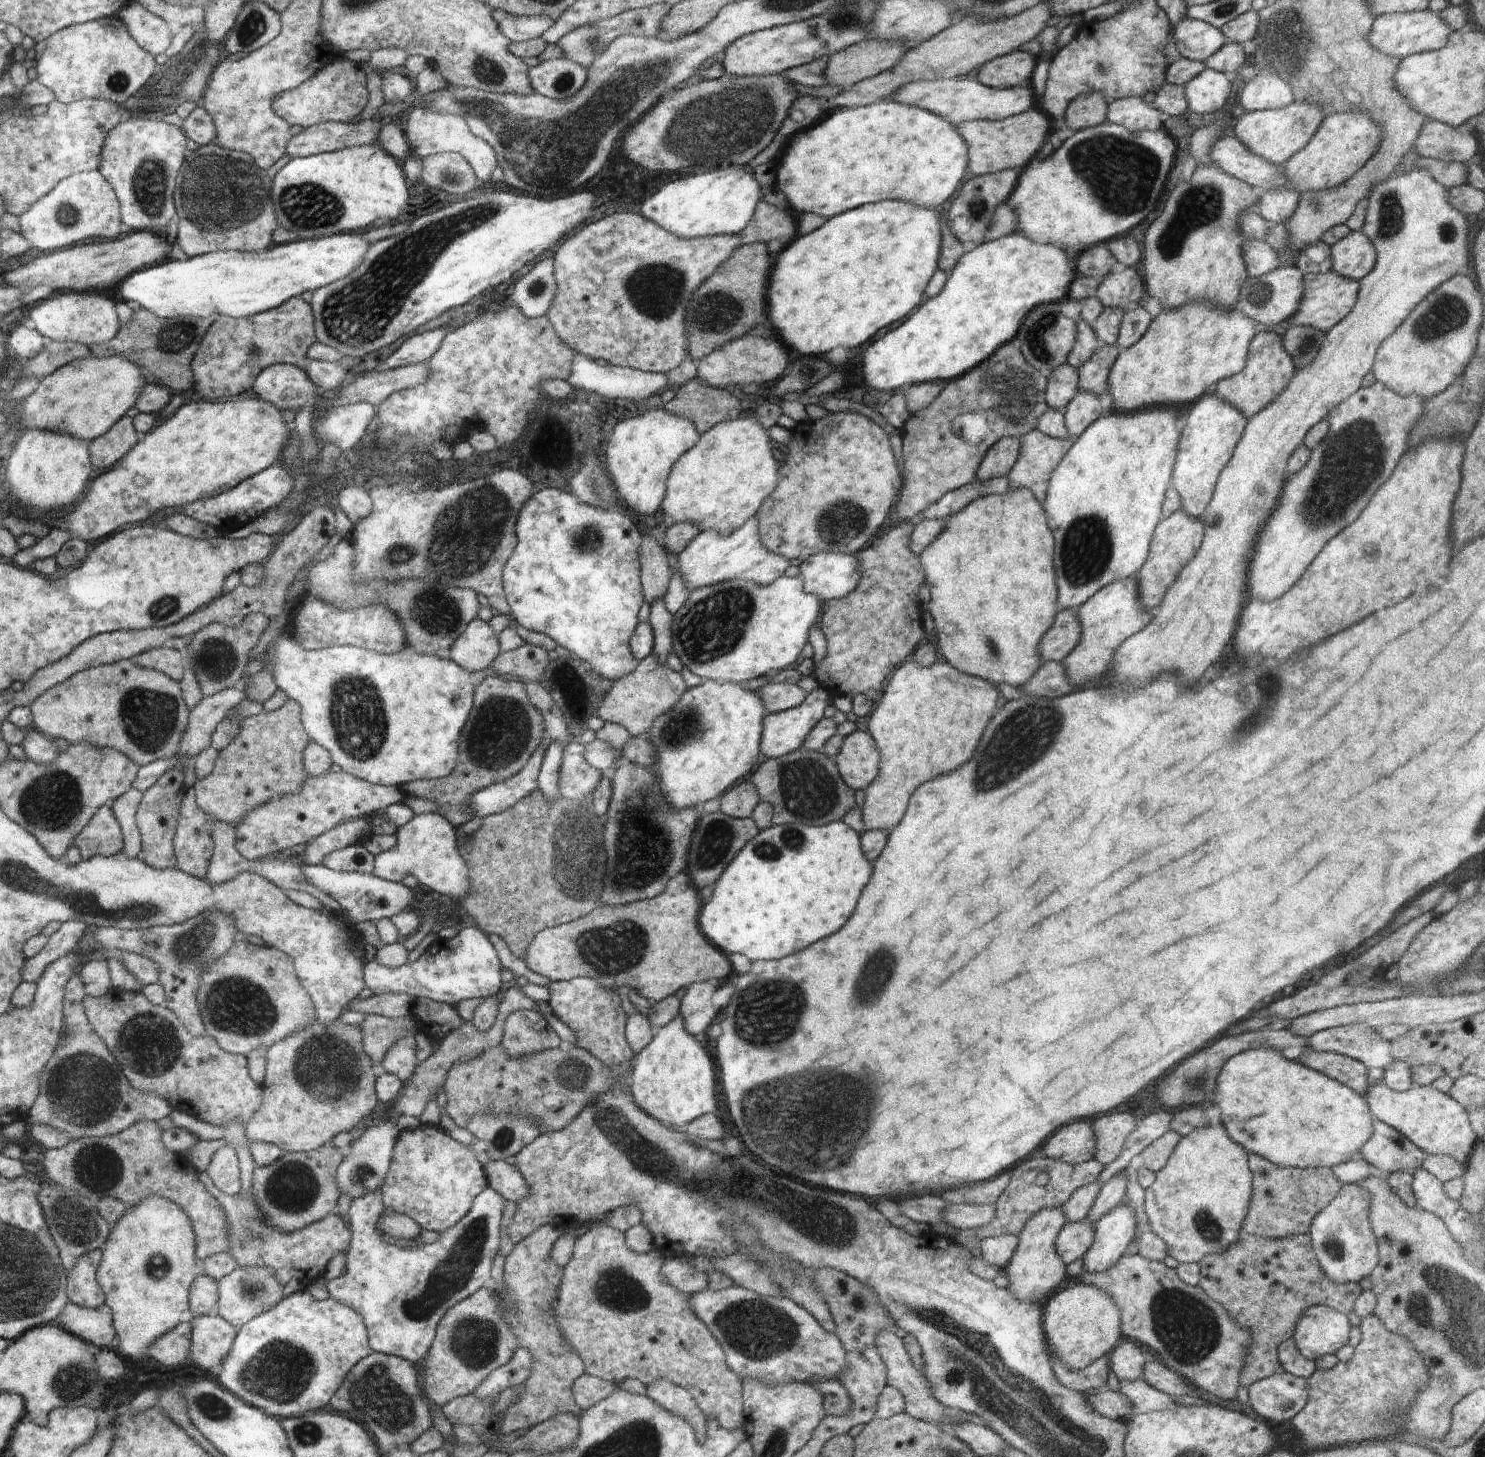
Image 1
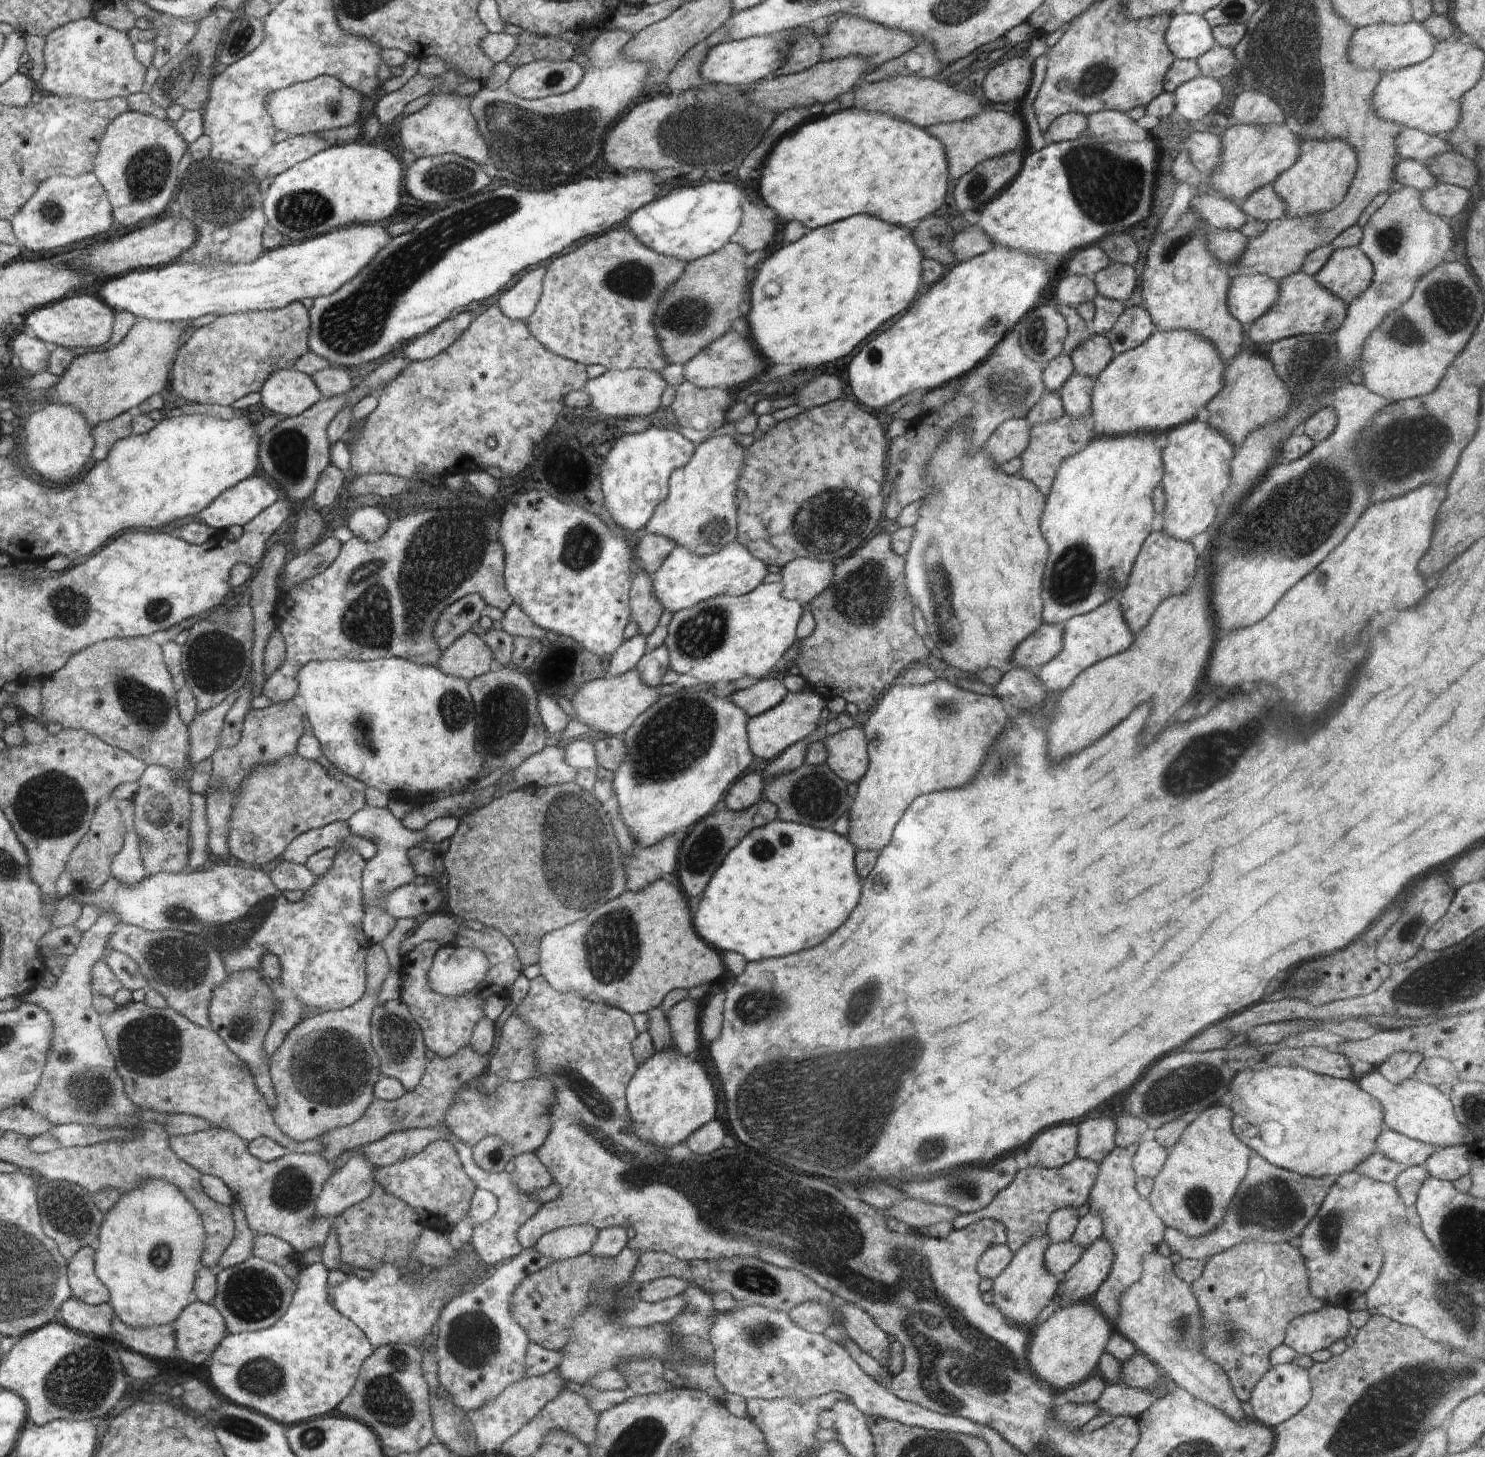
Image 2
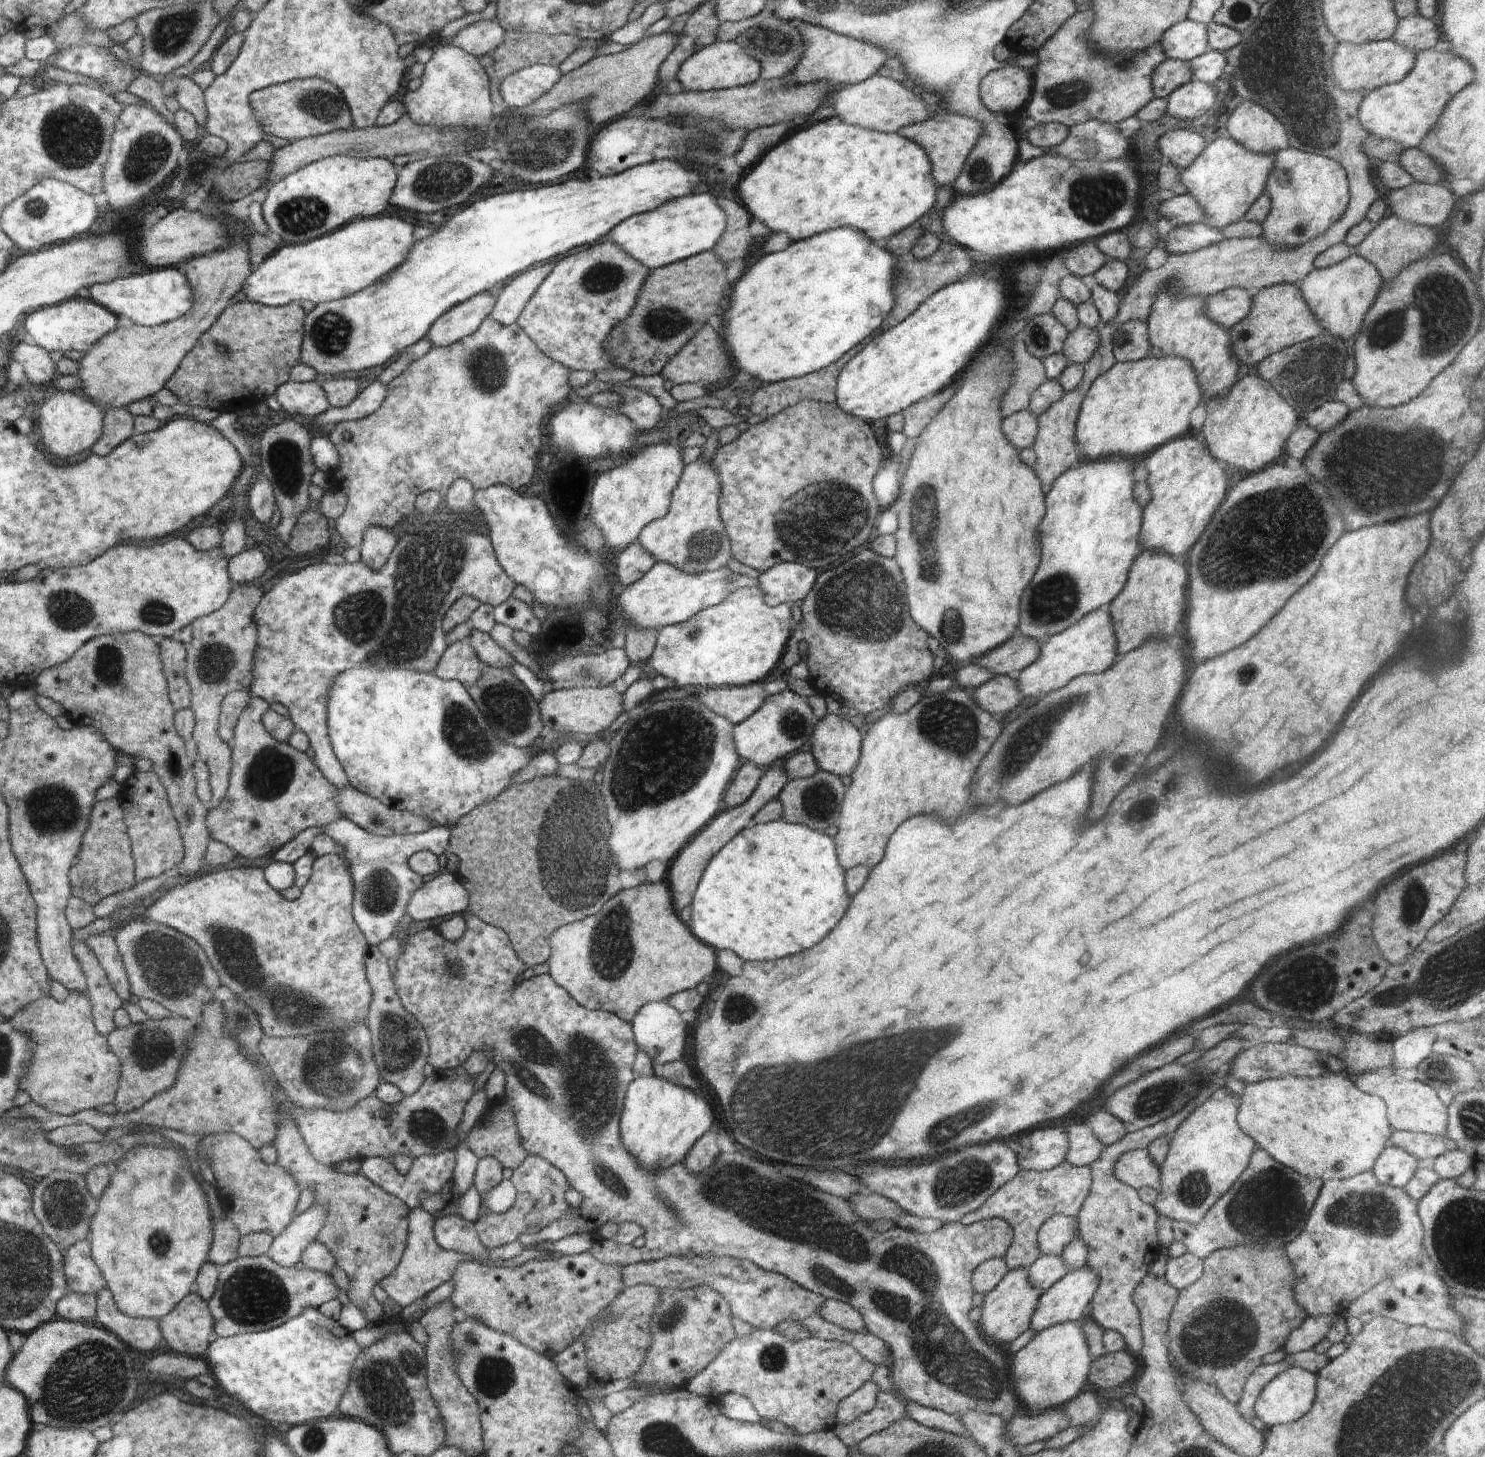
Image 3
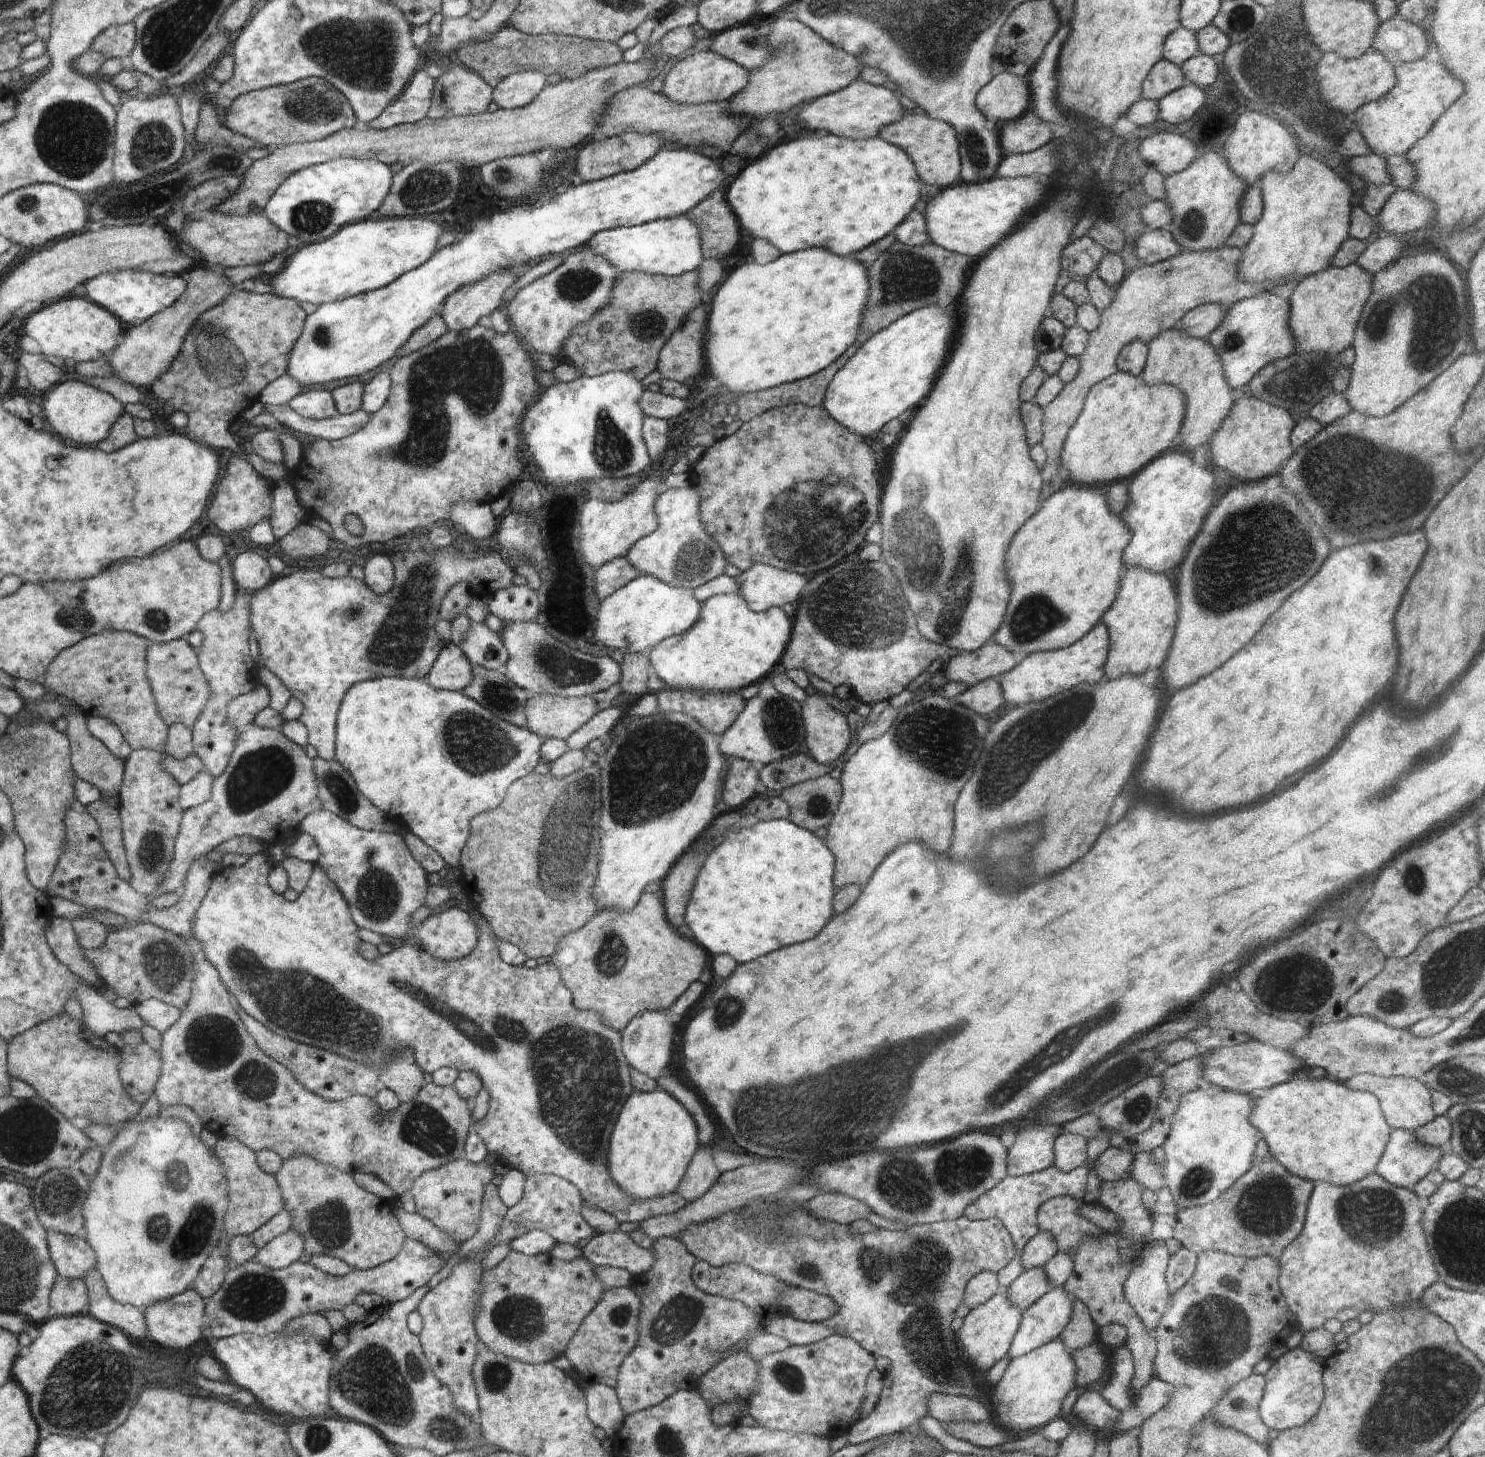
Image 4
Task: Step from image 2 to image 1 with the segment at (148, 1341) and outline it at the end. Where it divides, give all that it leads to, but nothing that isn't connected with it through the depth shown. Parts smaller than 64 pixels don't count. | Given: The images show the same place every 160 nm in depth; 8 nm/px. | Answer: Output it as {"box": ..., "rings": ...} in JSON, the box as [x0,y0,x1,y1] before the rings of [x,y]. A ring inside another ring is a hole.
{"box":[147,1320,191,1366],"rings":[[[190,1320],[176,1325],[164,1336],[157,1338],[147,1350],[147,1357],[158,1360],[164,1366],[178,1366],[189,1358],[191,1348]]]}

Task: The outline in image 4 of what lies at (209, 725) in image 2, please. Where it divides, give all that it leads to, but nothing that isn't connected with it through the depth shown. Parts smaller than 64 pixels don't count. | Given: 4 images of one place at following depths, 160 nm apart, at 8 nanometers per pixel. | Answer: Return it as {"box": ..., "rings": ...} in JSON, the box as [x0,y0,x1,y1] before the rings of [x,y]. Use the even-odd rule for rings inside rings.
{"box":[228,684,269,731],"rings":[[[258,684],[253,691],[237,696],[228,703],[228,723],[238,731],[244,730],[254,722],[260,712],[267,708],[269,702],[268,687]]]}

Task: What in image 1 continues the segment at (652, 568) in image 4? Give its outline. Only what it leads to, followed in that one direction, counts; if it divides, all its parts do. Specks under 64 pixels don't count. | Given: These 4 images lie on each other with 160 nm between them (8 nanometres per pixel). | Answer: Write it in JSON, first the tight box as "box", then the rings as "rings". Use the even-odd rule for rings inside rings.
{"box":[662,414,778,537],"rings":[[[743,414],[738,419],[720,422],[707,430],[699,438],[698,444],[684,453],[675,462],[670,477],[667,478],[667,492],[662,504],[664,527],[680,523],[692,523],[699,531],[716,531],[723,537],[732,534],[758,513],[764,499],[778,485],[778,464],[770,454],[768,434],[760,428],[755,417]]]}

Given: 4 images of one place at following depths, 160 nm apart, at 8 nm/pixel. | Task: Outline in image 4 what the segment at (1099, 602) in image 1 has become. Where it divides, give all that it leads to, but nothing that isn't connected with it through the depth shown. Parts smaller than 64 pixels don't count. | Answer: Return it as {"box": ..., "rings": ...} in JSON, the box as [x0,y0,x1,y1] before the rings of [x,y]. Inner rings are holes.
{"box":[999,620,1109,705],"rings":[[[1100,620],[1086,636],[1068,648],[1057,651],[1040,651],[1017,660],[1016,664],[999,678],[1005,704],[1027,705],[1043,701],[1059,692],[1066,692],[1076,685],[1104,682],[1103,670],[1109,650],[1108,629]]]}

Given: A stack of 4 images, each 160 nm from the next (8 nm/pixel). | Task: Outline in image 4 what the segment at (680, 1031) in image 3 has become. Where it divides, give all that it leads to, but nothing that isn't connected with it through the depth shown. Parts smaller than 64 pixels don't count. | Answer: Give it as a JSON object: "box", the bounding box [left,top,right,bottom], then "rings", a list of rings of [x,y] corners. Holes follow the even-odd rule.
{"box":[621,1011,674,1081],"rings":[[[643,1011],[621,1030],[623,1053],[632,1069],[646,1074],[657,1081],[662,1077],[662,1070],[668,1066],[672,1058],[672,1040],[674,1040],[674,1024],[668,1024],[664,1011]]]}

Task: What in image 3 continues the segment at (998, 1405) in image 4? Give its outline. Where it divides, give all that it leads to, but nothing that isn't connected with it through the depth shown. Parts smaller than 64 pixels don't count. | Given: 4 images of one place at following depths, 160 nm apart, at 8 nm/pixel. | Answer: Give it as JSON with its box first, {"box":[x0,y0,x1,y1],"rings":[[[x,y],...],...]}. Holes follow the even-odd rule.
{"box":[1010,1321,1092,1413],"rings":[[[1079,1321],[1050,1326],[1034,1335],[1026,1346],[1010,1358],[1013,1388],[1022,1402],[1022,1409],[1042,1413],[1061,1408],[1076,1398],[1086,1384],[1092,1361]]]}

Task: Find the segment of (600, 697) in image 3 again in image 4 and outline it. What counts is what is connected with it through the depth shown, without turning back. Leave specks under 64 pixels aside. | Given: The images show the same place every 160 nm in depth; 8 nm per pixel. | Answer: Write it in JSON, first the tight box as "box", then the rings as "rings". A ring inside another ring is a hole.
{"box":[527,695,596,740],"rings":[[[534,695],[527,700],[527,726],[546,739],[567,740],[575,730],[596,714],[596,701],[590,697]]]}

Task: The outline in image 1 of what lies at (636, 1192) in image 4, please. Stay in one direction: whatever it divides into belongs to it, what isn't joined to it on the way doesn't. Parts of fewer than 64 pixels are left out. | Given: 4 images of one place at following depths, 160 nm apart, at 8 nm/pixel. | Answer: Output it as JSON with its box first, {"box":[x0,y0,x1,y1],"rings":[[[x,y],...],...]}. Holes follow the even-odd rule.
{"box":[628,1014,716,1132],"rings":[[[680,1014],[655,1031],[650,1044],[634,1059],[628,1078],[629,1090],[637,1106],[670,1129],[685,1132],[686,1126],[696,1118],[716,1112],[714,1066],[702,1044],[684,1026]]]}

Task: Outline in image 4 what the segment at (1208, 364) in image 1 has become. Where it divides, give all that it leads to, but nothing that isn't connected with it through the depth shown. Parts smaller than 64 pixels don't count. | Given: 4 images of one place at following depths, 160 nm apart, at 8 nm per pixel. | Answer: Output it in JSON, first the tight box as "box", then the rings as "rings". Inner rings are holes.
{"box":[1061,370,1184,486],"rings":[[[1117,370],[1112,376],[1097,382],[1087,394],[1079,417],[1064,438],[1061,466],[1070,474],[1072,482],[1078,482],[1078,485],[1099,486],[1133,477],[1156,457],[1173,449],[1178,440],[1184,413],[1184,395],[1175,386],[1161,384],[1153,387],[1147,385],[1141,375],[1134,376]]]}

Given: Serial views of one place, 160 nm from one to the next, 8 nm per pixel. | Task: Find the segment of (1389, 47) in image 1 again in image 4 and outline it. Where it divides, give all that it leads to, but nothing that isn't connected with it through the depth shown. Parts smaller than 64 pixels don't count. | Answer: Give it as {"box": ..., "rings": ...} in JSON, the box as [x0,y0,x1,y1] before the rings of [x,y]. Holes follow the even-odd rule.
{"box":[1318,51,1396,117],"rings":[[[1368,51],[1355,59],[1342,58],[1338,53],[1326,52],[1322,60],[1318,62],[1318,78],[1320,78],[1321,100],[1335,111],[1344,110],[1344,114],[1351,117],[1355,110],[1362,105],[1382,98],[1386,92],[1390,92],[1396,84],[1394,67],[1378,51]]]}

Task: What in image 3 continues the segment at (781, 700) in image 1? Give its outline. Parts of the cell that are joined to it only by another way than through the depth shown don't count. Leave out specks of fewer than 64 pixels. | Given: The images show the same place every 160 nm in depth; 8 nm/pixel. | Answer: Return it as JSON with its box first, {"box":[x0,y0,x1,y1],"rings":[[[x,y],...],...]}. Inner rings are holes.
{"box":[693,684,768,726],"rings":[[[764,684],[748,686],[701,687],[693,697],[736,726],[752,716],[768,696]]]}

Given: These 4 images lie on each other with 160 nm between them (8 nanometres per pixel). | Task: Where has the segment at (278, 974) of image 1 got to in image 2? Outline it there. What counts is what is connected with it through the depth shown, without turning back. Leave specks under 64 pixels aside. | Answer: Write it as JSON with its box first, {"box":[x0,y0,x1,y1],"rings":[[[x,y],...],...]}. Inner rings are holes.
{"box":[209,968,279,1114],"rings":[[[260,968],[230,975],[213,991],[209,1004],[209,1019],[210,1028],[220,1034],[227,1046],[251,1066],[255,1085],[271,1107],[272,1114],[275,1114],[277,1096],[268,1072],[270,1060],[265,1058],[265,1042],[271,1022],[274,1021],[275,1008],[279,1007],[279,1003],[275,1002],[270,987],[263,980]]]}

